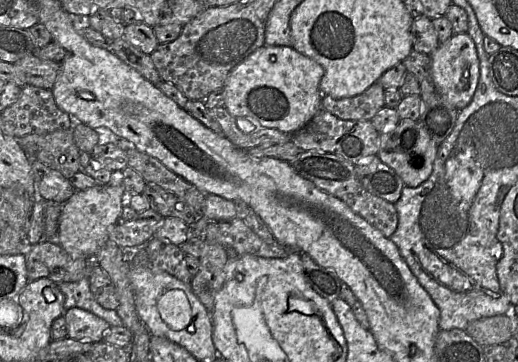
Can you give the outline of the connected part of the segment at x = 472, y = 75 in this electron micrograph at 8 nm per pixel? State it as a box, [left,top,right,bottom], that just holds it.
[430,33,480,111]

